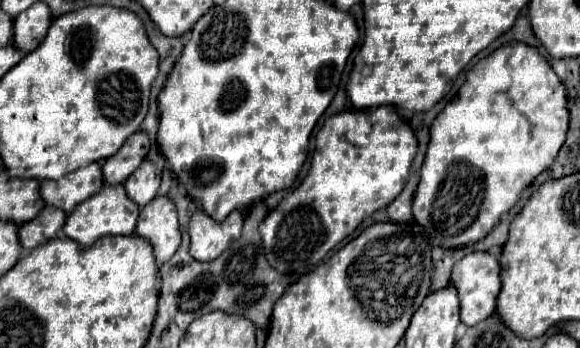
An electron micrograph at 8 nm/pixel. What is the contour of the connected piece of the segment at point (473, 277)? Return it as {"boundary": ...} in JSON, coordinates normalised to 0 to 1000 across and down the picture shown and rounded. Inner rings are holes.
{"boundary":[[[812,724],[781,764],[778,816],[791,839],[795,862],[795,925],[802,937],[819,937],[853,897],[857,851],[864,839],[864,759],[860,741],[843,724]]]}

